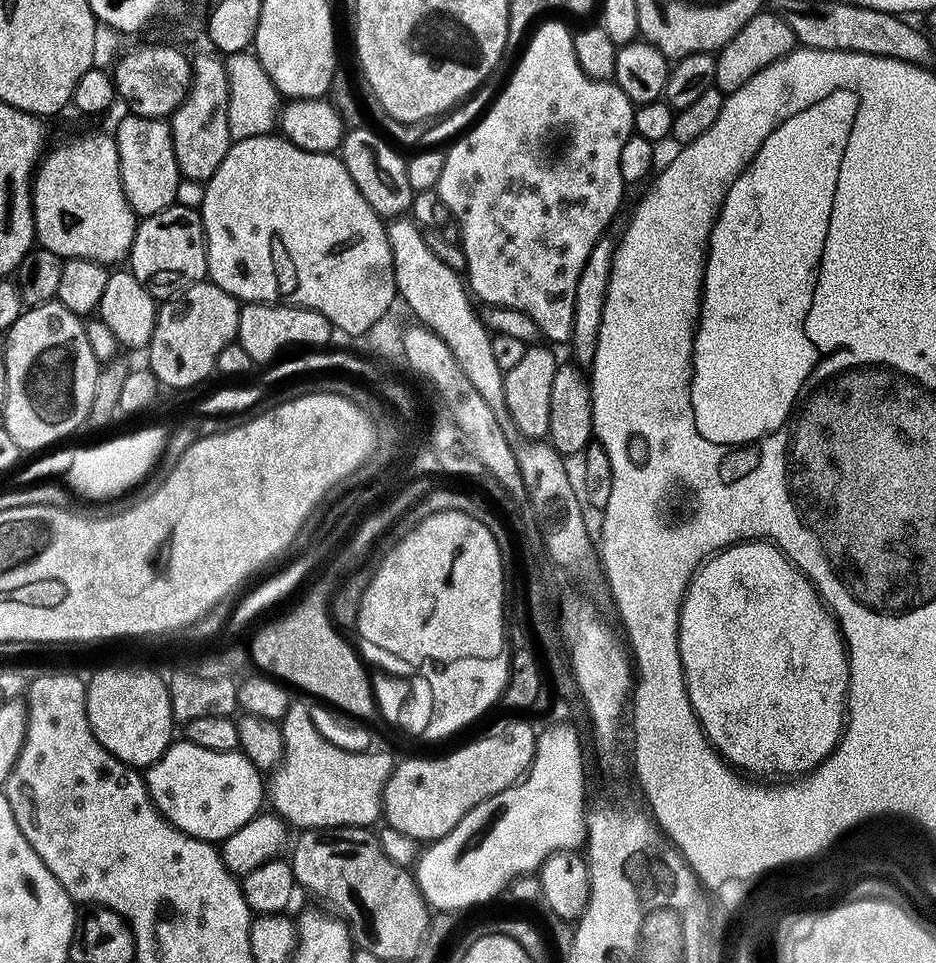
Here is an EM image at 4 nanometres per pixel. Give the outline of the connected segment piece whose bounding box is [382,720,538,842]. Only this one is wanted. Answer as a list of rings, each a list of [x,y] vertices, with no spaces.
[[[512,720],[505,736],[484,736],[433,760],[399,761],[384,787],[382,816],[387,827],[402,830],[418,842],[441,840],[474,806],[523,777],[536,756],[537,735],[526,721]]]

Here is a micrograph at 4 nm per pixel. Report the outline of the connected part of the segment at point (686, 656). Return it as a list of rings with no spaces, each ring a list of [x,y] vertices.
[[[763,540],[732,544],[729,548],[720,549],[715,556],[705,560],[697,568],[692,581],[688,583],[680,607],[680,661],[684,667],[688,697],[692,709],[696,711],[696,717],[700,719],[702,730],[716,751],[741,773],[751,774],[756,778],[800,778],[813,772],[840,743],[848,702],[848,654],[844,638],[840,635],[836,617],[816,593],[816,588],[775,544]]]

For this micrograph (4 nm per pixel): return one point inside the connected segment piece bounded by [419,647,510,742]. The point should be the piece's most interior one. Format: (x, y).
(460, 691)

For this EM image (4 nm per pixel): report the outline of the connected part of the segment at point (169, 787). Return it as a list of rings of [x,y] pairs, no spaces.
[[[183,738],[169,744],[159,760],[146,772],[148,793],[151,794],[158,811],[178,830],[209,842],[223,842],[258,815],[262,808],[260,803],[265,803],[266,800],[266,784],[260,779],[262,779],[260,769],[251,764],[243,752],[202,750],[202,746],[194,746]]]

